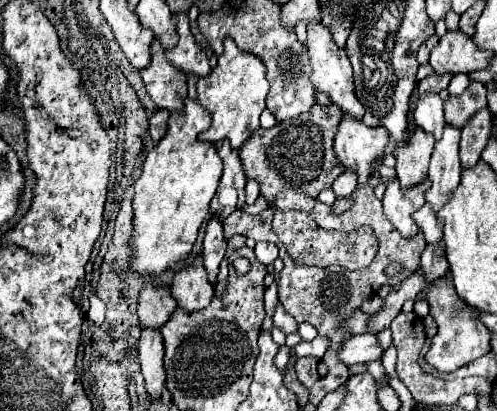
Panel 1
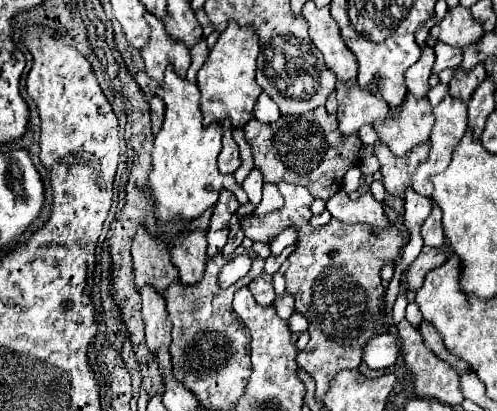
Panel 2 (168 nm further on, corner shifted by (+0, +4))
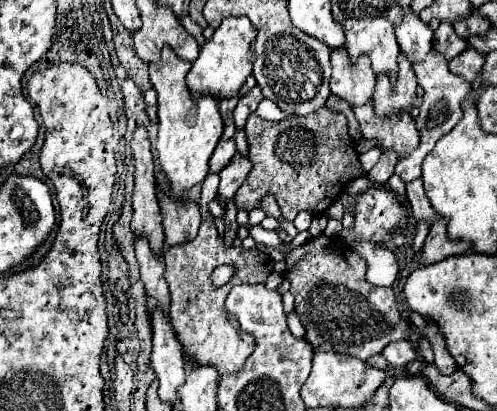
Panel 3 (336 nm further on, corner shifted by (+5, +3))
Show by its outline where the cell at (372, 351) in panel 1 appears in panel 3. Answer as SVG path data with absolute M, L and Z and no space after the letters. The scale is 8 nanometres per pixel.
M397 341L393 345L387 345L383 355L393 367L405 367L409 361L417 359L417 349L411 341Z

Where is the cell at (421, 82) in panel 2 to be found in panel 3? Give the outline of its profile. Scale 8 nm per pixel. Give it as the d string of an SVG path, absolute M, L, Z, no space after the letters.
M411 9L405 11L403 21L395 27L395 35L399 49L411 63L421 61L433 41L433 29L429 27L429 23L421 21L419 15L415 15Z

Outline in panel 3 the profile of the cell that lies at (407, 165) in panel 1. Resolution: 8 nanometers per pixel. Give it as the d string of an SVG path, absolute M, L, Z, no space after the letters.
M399 53L399 71L395 77L395 85L389 87L389 75L377 75L375 93L373 93L373 107L377 115L391 115L401 111L411 111L417 99L417 77L413 71L411 61Z

